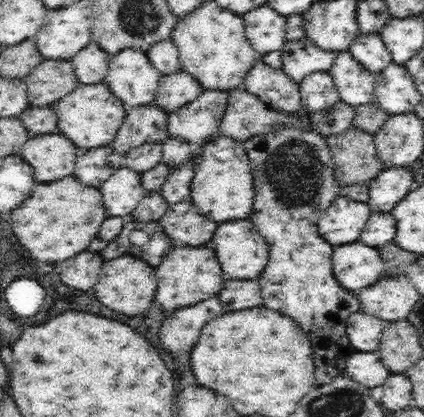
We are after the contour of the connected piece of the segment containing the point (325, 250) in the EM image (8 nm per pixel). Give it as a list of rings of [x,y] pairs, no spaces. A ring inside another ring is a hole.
[[[276,122],[272,130],[256,134],[254,137],[242,142],[248,155],[253,174],[253,183],[256,186],[254,208],[252,208],[252,222],[258,226],[261,235],[266,238],[270,246],[270,256],[266,268],[260,274],[262,286],[262,300],[266,308],[280,310],[280,314],[290,316],[298,326],[304,326],[310,340],[314,342],[314,364],[316,364],[316,382],[328,384],[336,378],[346,374],[347,358],[357,350],[350,344],[345,328],[348,316],[358,312],[361,302],[358,296],[348,293],[340,287],[338,281],[332,276],[332,248],[318,232],[318,216],[324,212],[339,196],[342,184],[336,180],[333,170],[332,155],[325,142],[325,137],[315,135],[312,130],[300,128],[293,123]]]

